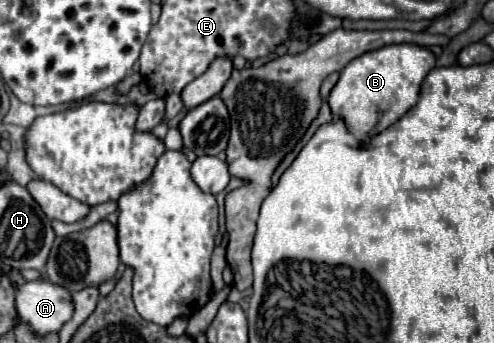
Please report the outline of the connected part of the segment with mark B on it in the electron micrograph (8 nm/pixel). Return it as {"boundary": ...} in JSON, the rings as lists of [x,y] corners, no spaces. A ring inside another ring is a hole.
{"boundary":[[[393,43],[375,51],[367,51],[349,61],[341,71],[341,77],[327,99],[333,117],[341,117],[355,137],[373,135],[395,123],[417,103],[421,83],[433,67],[433,51],[415,43]]]}

